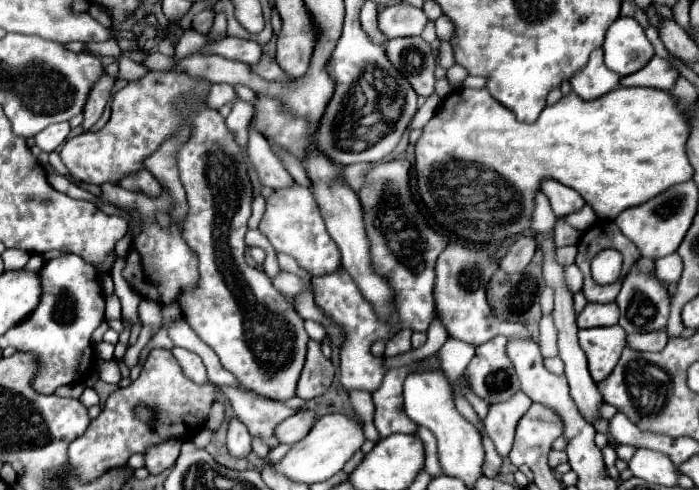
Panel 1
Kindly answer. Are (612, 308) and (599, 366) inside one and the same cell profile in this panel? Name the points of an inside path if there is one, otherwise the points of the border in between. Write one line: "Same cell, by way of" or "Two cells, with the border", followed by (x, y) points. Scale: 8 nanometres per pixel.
Two cells, with the border (579, 329), (611, 327), (619, 324)

